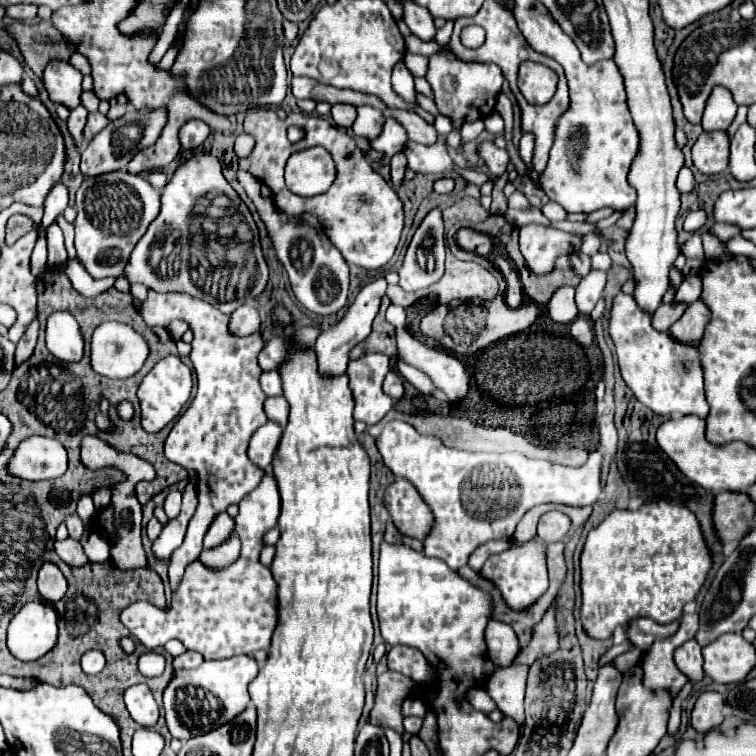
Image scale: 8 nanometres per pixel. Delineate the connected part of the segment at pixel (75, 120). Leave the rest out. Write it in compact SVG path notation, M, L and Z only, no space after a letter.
M80 104L78 108L74 108L72 112L70 112L70 116L68 116L68 130L70 130L70 134L74 136L74 140L76 140L76 144L80 146L80 142L82 142L82 130L84 130L84 126L86 126L86 116L88 116L88 110Z

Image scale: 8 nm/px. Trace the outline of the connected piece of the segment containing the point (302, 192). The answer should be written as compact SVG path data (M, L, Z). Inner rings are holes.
M320 146L294 152L286 162L286 186L298 196L316 196L332 184L332 156Z

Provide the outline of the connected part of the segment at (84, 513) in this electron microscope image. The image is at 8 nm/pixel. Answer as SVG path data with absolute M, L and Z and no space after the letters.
M82 494L80 500L78 500L78 514L82 516L84 522L88 522L94 516L94 512L96 512L96 506L92 502L92 496L90 494Z

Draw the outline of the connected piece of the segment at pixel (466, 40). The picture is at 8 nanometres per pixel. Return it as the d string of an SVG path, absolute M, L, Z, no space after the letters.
M469 25L462 30L461 42L468 48L477 48L485 41L485 30L477 25Z

